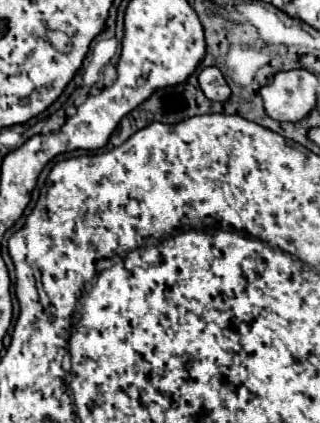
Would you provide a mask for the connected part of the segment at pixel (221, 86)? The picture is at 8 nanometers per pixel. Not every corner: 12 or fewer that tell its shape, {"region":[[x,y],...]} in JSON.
{"region":[[205,67],[199,85],[207,99],[227,101],[231,91],[217,67]]}

